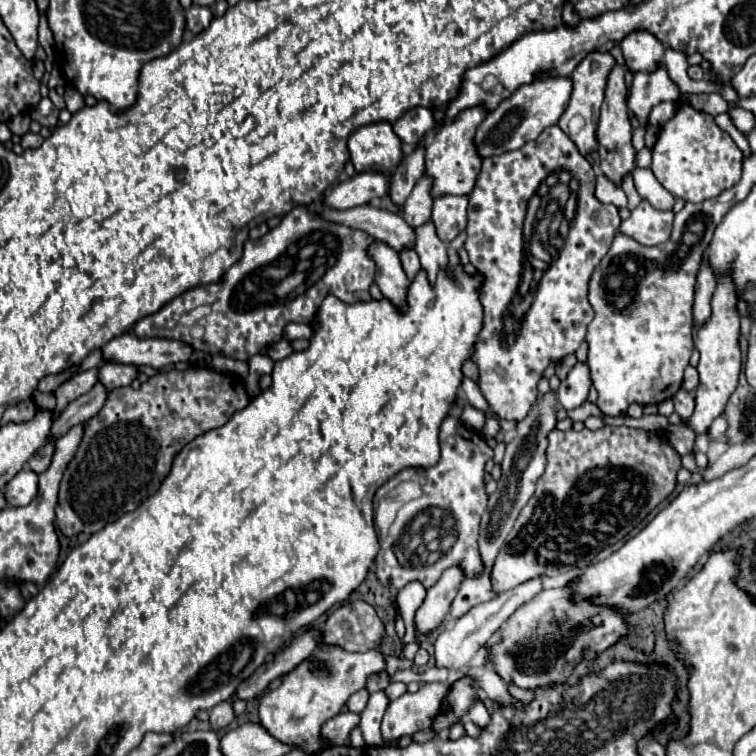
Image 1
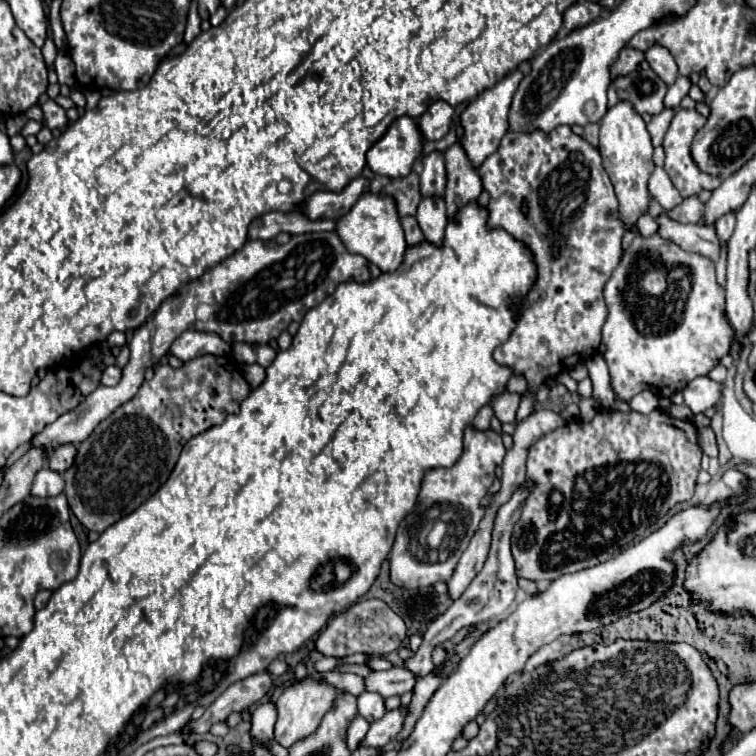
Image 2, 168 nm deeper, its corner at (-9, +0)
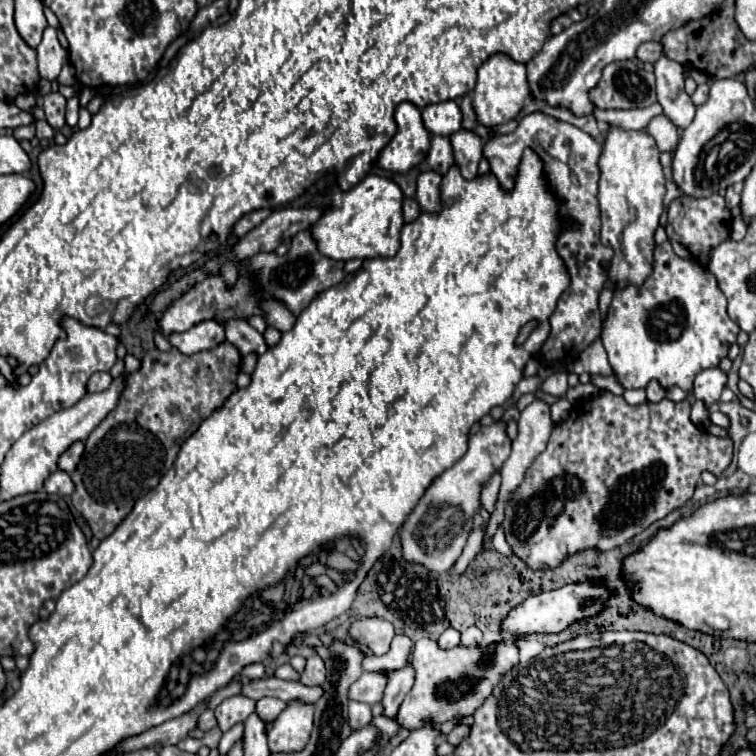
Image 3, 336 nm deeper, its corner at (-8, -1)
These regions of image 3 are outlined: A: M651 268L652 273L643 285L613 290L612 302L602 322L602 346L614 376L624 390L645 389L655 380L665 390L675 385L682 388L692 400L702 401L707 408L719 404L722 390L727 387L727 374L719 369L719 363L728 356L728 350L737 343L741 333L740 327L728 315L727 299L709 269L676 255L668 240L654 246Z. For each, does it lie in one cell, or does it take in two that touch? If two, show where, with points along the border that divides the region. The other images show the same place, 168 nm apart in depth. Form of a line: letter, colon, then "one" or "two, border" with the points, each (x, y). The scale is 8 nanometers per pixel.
A: two, border (718, 367), (704, 368), (693, 379), (690, 394)

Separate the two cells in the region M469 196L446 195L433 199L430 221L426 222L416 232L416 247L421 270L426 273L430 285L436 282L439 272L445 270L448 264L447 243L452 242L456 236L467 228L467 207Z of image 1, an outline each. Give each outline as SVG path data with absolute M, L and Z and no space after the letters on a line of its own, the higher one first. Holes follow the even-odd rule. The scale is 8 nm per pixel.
M446 195L433 199L430 221L437 238L450 243L467 228L467 207L469 196Z
M431 221L426 222L416 232L416 247L421 270L426 273L430 285L436 282L439 272L445 270L448 264L447 243L437 238Z

